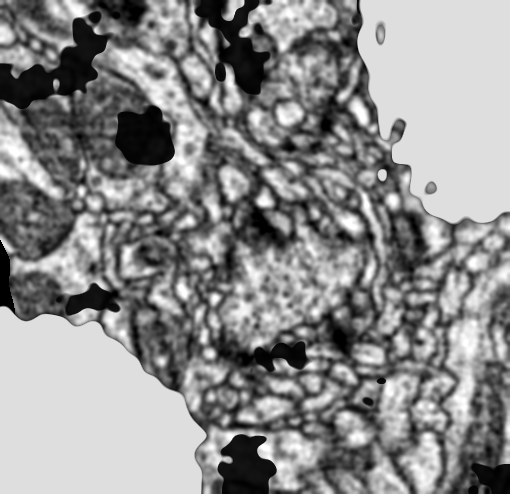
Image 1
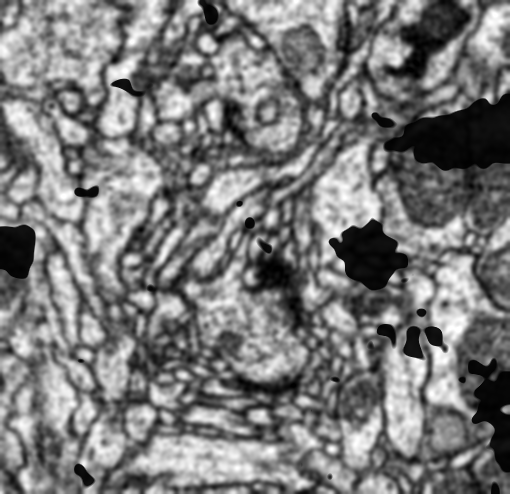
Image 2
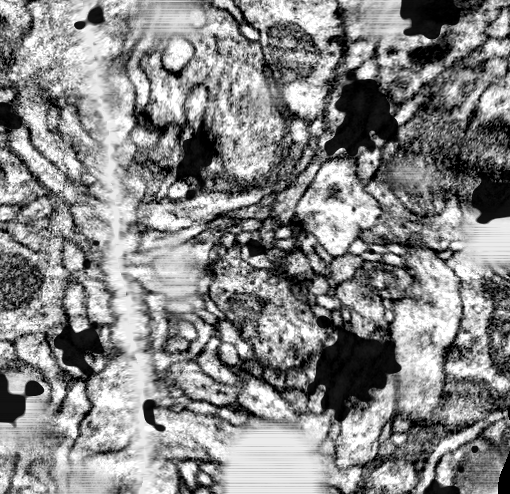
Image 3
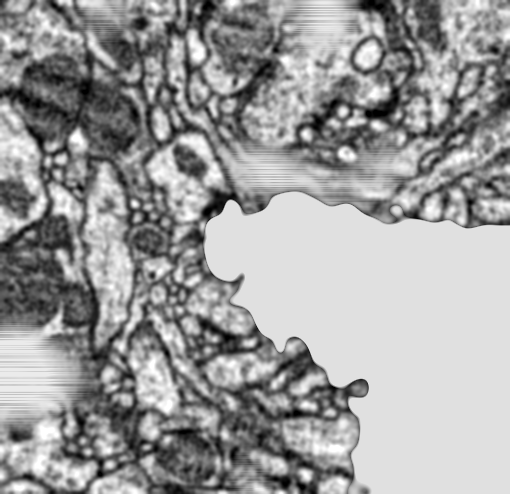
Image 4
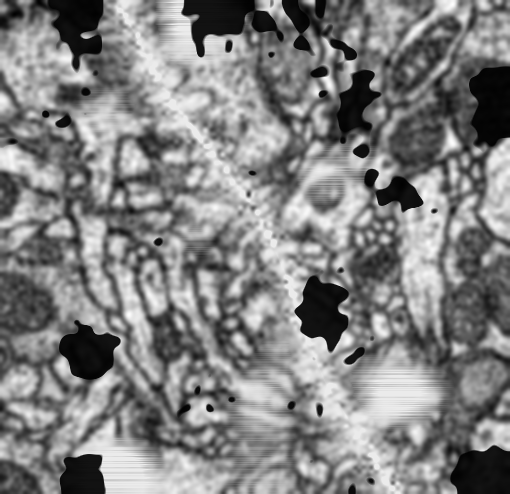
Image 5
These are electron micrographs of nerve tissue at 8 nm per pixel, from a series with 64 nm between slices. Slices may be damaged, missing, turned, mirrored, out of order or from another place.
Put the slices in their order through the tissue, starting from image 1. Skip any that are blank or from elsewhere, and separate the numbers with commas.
1, 2, 3, 4, 5

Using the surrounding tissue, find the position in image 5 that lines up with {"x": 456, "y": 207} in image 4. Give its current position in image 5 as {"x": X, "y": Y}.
{"x": 86, "y": 245}

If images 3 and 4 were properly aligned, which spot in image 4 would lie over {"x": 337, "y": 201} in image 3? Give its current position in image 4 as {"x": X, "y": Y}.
{"x": 183, "y": 166}

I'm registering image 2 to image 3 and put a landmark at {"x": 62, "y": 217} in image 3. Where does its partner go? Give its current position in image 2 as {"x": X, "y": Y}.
{"x": 37, "y": 200}

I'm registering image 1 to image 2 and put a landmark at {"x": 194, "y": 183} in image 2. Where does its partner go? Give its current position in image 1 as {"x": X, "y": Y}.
{"x": 371, "y": 184}

